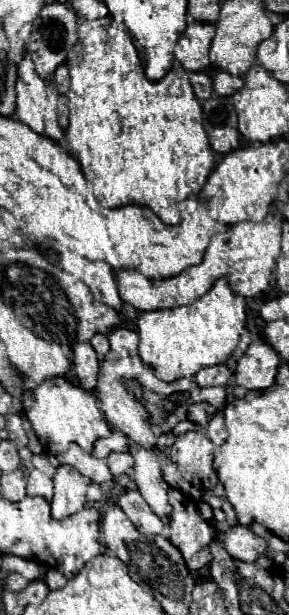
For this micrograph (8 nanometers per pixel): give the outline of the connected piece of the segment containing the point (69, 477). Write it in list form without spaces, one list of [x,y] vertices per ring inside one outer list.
[[[59,466],[57,474],[53,476],[55,494],[51,500],[51,516],[61,520],[85,506],[85,488],[87,478],[83,478],[73,466]]]

